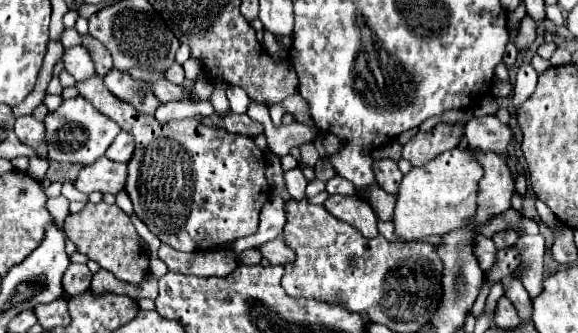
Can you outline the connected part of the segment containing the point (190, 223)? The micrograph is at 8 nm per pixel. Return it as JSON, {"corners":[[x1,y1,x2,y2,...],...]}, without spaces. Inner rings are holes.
{"corners":[[92,77,88,85,76,87,100,113,116,121,120,129,134,135,136,149,128,163,126,193,134,205,134,213,162,243,178,251,210,251,258,231,258,215,262,205,270,199,270,185,264,175,266,155,256,147,252,137,204,127,196,119,172,119,168,123,160,123,154,115,142,115,128,103,116,101,116,97,104,89,102,77]]}

